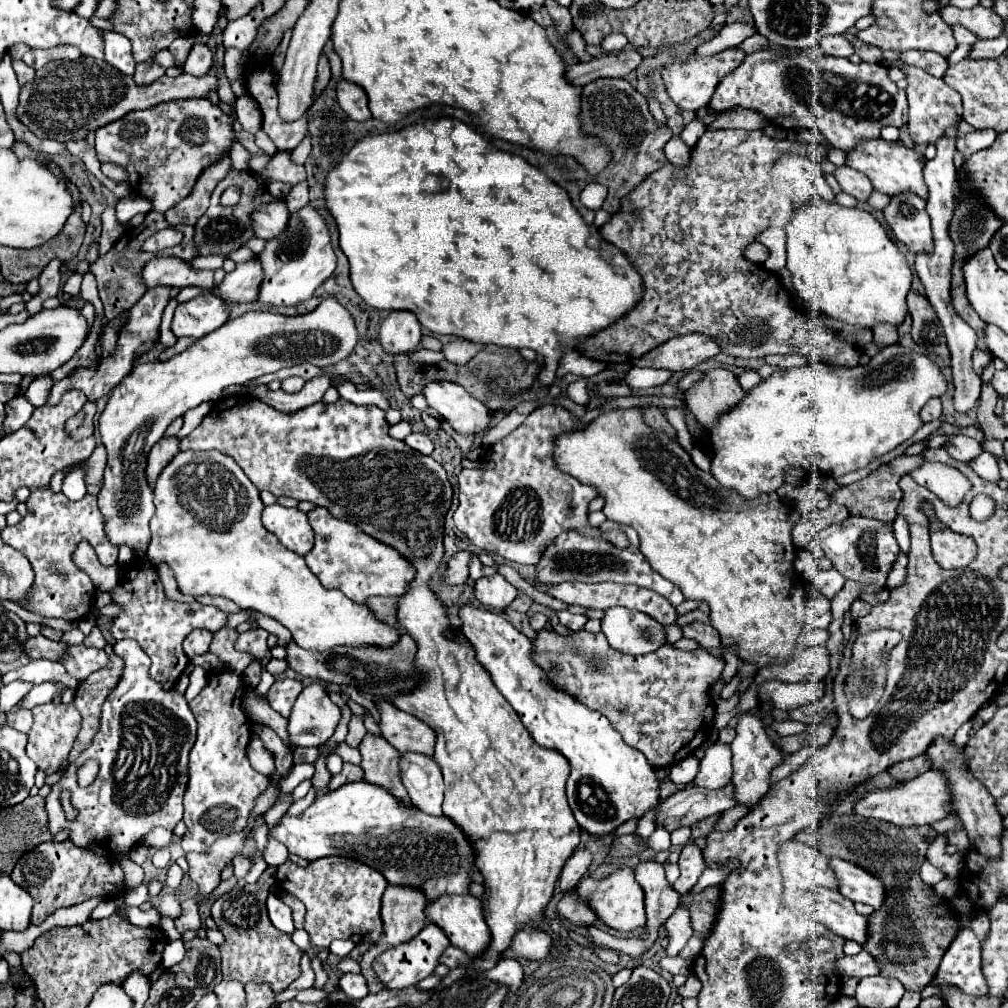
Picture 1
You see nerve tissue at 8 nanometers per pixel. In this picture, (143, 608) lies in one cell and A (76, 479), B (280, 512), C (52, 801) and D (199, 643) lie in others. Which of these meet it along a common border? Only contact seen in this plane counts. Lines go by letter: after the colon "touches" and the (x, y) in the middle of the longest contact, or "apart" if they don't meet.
A: apart
B: apart
C: touches (149, 662)
D: touches (190, 631)

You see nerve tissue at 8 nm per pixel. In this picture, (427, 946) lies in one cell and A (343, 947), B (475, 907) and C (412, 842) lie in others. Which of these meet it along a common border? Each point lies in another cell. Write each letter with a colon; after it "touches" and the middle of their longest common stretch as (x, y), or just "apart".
A: apart
B: touches (442, 930)
C: apart

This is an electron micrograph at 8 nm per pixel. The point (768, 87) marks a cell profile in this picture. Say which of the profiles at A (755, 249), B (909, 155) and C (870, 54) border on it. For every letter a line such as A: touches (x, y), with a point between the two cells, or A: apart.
A: apart
B: touches (860, 139)
C: touches (871, 62)

